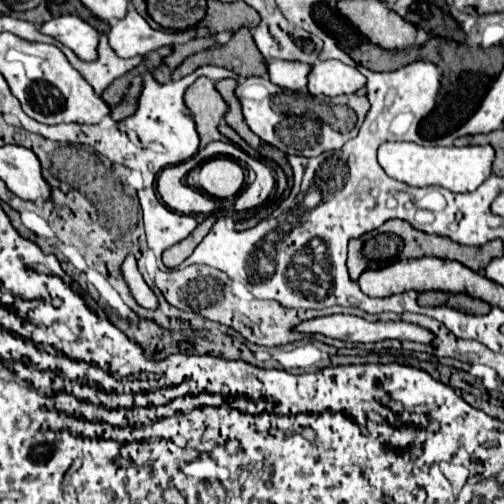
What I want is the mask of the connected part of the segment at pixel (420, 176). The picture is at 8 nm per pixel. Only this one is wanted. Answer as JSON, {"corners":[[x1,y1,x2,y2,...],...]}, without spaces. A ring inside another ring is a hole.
{"corners":[[385,141,379,147,379,165,383,171,411,187,439,185,453,193,475,191,489,175,495,151,489,145,481,147,423,147,407,141]]}

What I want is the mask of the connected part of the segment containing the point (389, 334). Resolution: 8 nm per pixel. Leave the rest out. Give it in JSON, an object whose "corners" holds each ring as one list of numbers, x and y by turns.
{"corners":[[329,315,317,317,297,325,297,331,309,335,325,335,355,343,377,343,385,339,407,339,417,343,431,343,435,335,415,323,407,321,367,321,357,315]]}

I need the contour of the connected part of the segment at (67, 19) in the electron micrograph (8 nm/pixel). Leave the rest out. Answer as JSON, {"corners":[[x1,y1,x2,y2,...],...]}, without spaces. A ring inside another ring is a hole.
{"corners":[[61,15,43,23,43,33,57,37,71,47,83,61,97,61,97,47,101,33,77,15]]}

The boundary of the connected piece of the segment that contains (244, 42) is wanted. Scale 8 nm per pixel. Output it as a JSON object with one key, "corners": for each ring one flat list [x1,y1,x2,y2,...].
{"corners":[[247,27,239,29,233,33,231,41,225,45,215,45,211,49,205,49,201,53,195,53,187,57,175,71,173,79,181,79,189,73,193,73,201,65,219,65,235,71,241,77,251,77,251,75,263,75,267,71,265,59,259,53,251,31]]}

